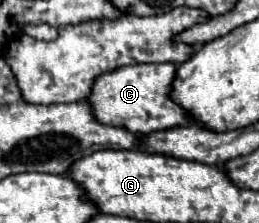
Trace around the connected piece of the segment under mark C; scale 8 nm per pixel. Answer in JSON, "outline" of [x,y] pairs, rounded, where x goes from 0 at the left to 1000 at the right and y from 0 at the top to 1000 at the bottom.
{"outline":[[[575,283],[498,291],[398,327],[367,354],[336,462],[367,543],[429,570],[483,570],[514,605],[568,605],[583,587],[629,587],[737,552],[737,525],[653,444],[660,354],[676,345],[668,283]]]}

